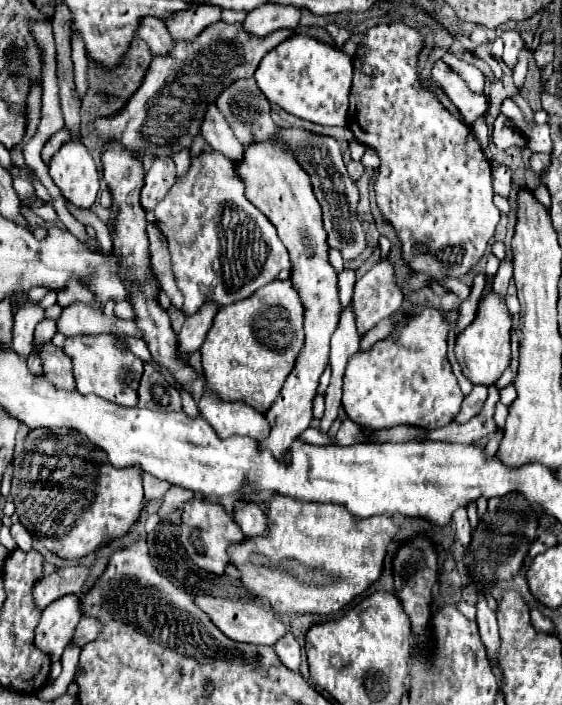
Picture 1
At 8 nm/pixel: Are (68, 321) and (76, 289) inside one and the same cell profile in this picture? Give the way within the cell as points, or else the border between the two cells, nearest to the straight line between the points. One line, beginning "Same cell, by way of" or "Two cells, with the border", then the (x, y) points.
Two cells, with the border (64, 307), (70, 306), (75, 302), (84, 302), (85, 304), (89, 304), (89, 306), (95, 308), (95, 310), (98, 313), (104, 314)

